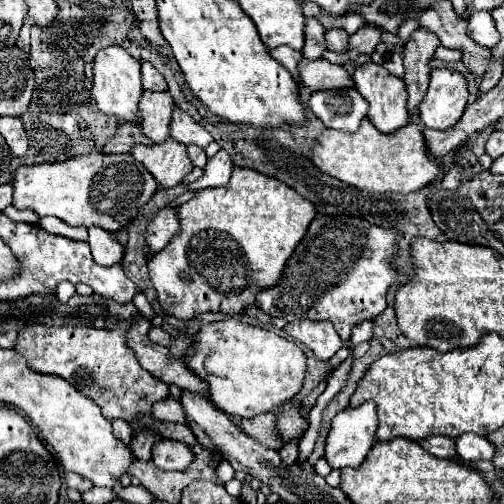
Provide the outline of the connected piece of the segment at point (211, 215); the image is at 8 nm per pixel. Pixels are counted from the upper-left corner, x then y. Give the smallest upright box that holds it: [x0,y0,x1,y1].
[148,166,316,320]

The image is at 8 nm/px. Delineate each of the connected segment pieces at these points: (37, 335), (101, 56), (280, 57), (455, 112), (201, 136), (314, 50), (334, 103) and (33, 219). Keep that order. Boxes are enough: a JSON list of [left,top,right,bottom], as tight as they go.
[[14,320,170,424],[92,46,144,122],[270,46,302,82],[418,68,466,128],[170,108,212,148],[304,18,328,60],[308,88,368,132],[4,206,40,224]]

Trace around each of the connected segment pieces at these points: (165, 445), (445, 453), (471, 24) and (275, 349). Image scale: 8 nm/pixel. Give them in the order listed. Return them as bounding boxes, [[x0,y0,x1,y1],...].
[[152,440,192,470],[420,436,458,458],[468,12,500,48],[186,318,306,418]]

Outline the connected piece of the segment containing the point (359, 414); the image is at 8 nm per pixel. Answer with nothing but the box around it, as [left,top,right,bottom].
[326,402,378,468]

